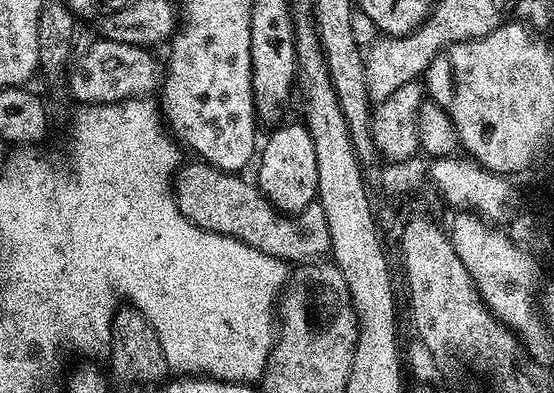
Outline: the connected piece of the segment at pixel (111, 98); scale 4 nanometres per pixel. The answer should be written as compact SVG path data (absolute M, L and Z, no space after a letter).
M97 38L90 48L74 55L68 63L67 83L69 92L75 99L87 104L113 104L116 100L133 98L133 88L141 88L141 84L149 84L145 76L153 76L149 72L149 64L145 64L144 48L135 48L131 44Z

